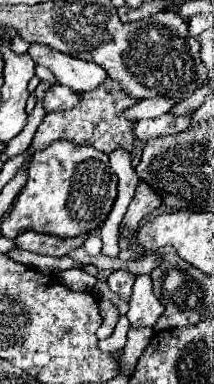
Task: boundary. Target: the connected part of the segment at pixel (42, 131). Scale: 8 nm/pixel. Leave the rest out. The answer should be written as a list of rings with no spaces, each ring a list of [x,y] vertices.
[[[107,78],[95,90],[83,92],[81,102],[77,106],[73,106],[69,110],[59,110],[59,112],[47,114],[31,140],[31,152],[39,152],[39,150],[47,148],[55,140],[67,140],[67,142],[73,142],[79,146],[93,146],[93,148],[103,150],[107,154],[111,154],[115,148],[123,148],[127,152],[133,152],[137,148],[135,136],[133,136],[135,120],[127,120],[123,116],[123,112],[127,108],[131,108],[131,104],[135,106],[135,102],[139,102],[139,100],[129,96],[127,92],[123,92],[115,80]]]

